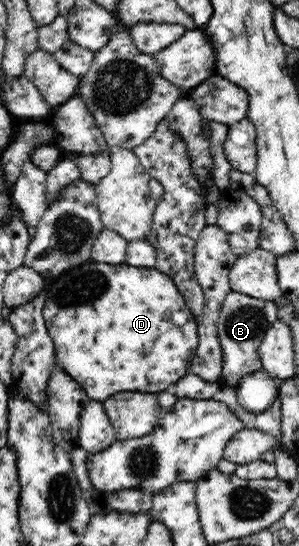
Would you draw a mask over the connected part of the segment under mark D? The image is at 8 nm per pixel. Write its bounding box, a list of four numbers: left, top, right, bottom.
[43,260,198,403]

